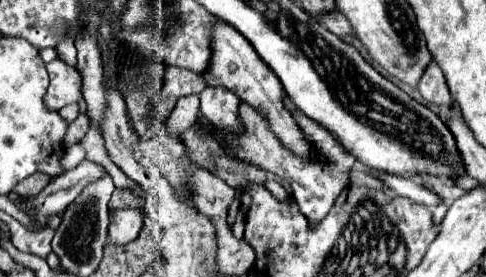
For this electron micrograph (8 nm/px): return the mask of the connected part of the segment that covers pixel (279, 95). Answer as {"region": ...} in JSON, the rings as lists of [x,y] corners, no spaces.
{"region":[[[217,22],[213,26],[213,56],[211,56],[211,66],[207,68],[207,72],[203,74],[205,82],[209,86],[225,86],[229,88],[233,94],[237,94],[243,102],[253,104],[255,108],[259,108],[267,120],[271,122],[273,132],[277,132],[277,136],[281,138],[281,142],[293,150],[299,156],[311,156],[311,144],[299,134],[299,128],[295,126],[293,116],[283,108],[283,86],[277,80],[277,76],[271,72],[271,68],[259,60],[257,52],[253,50],[251,44],[247,44],[247,40],[229,24],[225,22]]]}

